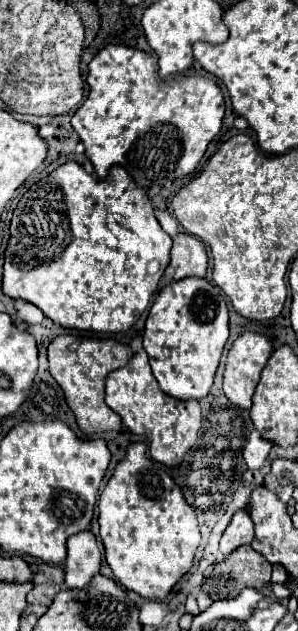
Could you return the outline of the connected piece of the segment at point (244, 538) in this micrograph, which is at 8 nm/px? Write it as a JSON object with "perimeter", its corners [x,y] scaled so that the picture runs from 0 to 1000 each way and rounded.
{"perimeter":[[[795,810],[742,851],[742,876],[775,880],[795,867],[836,864],[842,857],[849,857],[849,826],[836,823],[829,810]]]}

